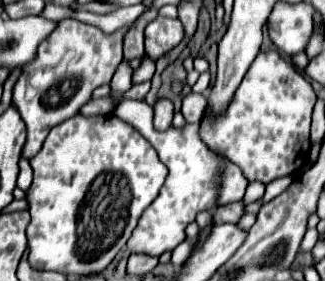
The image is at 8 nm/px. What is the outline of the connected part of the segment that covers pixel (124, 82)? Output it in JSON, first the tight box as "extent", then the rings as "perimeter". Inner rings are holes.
{"extent":[111,59,133,95],"perimeter":[[[123,59],[123,61],[119,63],[113,79],[111,79],[111,89],[113,89],[115,95],[121,95],[121,93],[125,93],[127,89],[131,89],[131,73],[133,73],[133,71],[131,71],[127,59]]]}

